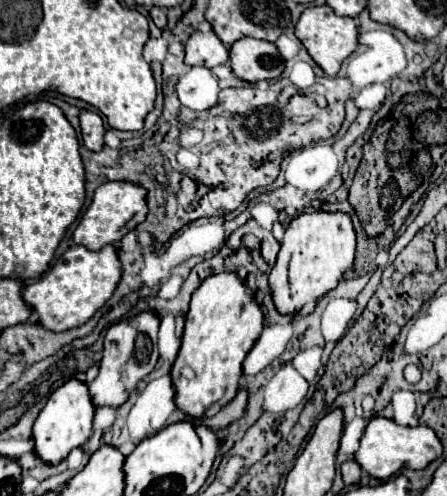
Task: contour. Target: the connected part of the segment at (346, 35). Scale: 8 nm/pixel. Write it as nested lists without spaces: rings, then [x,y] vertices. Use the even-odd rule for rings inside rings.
[[[311,6],[303,10],[297,26],[295,26],[295,36],[305,44],[309,50],[311,58],[323,68],[325,74],[335,76],[343,64],[343,60],[357,50],[357,24],[349,16],[337,16],[331,6]]]

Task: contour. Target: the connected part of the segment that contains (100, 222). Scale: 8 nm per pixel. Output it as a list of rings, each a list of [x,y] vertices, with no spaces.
[[[125,180],[115,182],[103,182],[93,196],[91,206],[83,214],[75,234],[73,242],[81,244],[89,250],[101,250],[105,244],[119,242],[127,232],[135,230],[147,216],[147,188],[141,184],[131,184]]]

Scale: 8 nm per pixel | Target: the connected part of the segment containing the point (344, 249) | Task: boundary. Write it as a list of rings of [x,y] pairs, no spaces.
[[[311,212],[297,216],[285,230],[277,262],[269,274],[269,290],[279,314],[297,314],[313,300],[321,300],[337,288],[343,274],[353,266],[355,230],[343,212]]]

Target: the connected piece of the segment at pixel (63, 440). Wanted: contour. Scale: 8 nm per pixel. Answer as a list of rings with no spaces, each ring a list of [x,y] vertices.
[[[69,380],[67,384],[63,384],[61,388],[57,388],[45,408],[39,412],[35,424],[33,424],[33,442],[35,442],[35,456],[39,460],[43,460],[45,464],[57,466],[73,448],[79,448],[87,442],[87,438],[93,432],[93,416],[95,416],[95,406],[91,402],[89,390],[83,382],[79,380]]]

